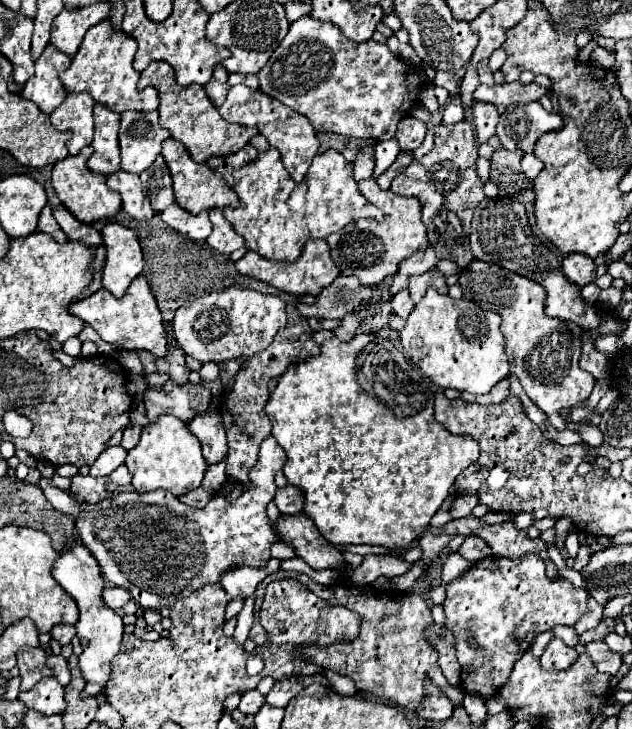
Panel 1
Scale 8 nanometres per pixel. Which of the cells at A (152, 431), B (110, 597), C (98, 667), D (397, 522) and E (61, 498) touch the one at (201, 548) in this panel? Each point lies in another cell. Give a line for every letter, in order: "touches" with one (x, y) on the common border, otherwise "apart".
A: touches (158, 489)
B: touches (122, 588)
C: touches (95, 559)
D: touches (282, 448)
E: touches (79, 512)

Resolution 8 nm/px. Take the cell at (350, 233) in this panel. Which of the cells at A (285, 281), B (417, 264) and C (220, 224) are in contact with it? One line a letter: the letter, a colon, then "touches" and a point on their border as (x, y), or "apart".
A: touches (330, 256)
B: touches (409, 256)
C: apart

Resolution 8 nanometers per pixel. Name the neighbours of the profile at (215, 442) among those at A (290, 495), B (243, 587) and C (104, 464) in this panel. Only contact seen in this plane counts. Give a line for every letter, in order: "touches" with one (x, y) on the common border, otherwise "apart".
A: apart
B: apart
C: apart

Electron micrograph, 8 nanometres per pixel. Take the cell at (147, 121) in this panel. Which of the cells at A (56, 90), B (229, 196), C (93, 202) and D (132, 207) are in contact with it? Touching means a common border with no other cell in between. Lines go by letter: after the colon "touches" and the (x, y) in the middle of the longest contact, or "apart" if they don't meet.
A: apart
B: touches (161, 145)
C: apart
D: touches (128, 171)

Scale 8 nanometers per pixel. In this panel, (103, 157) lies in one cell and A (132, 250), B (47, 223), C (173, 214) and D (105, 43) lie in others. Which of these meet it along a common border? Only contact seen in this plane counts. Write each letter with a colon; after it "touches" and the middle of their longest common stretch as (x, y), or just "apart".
A: apart
B: apart
C: apart
D: touches (108, 107)

